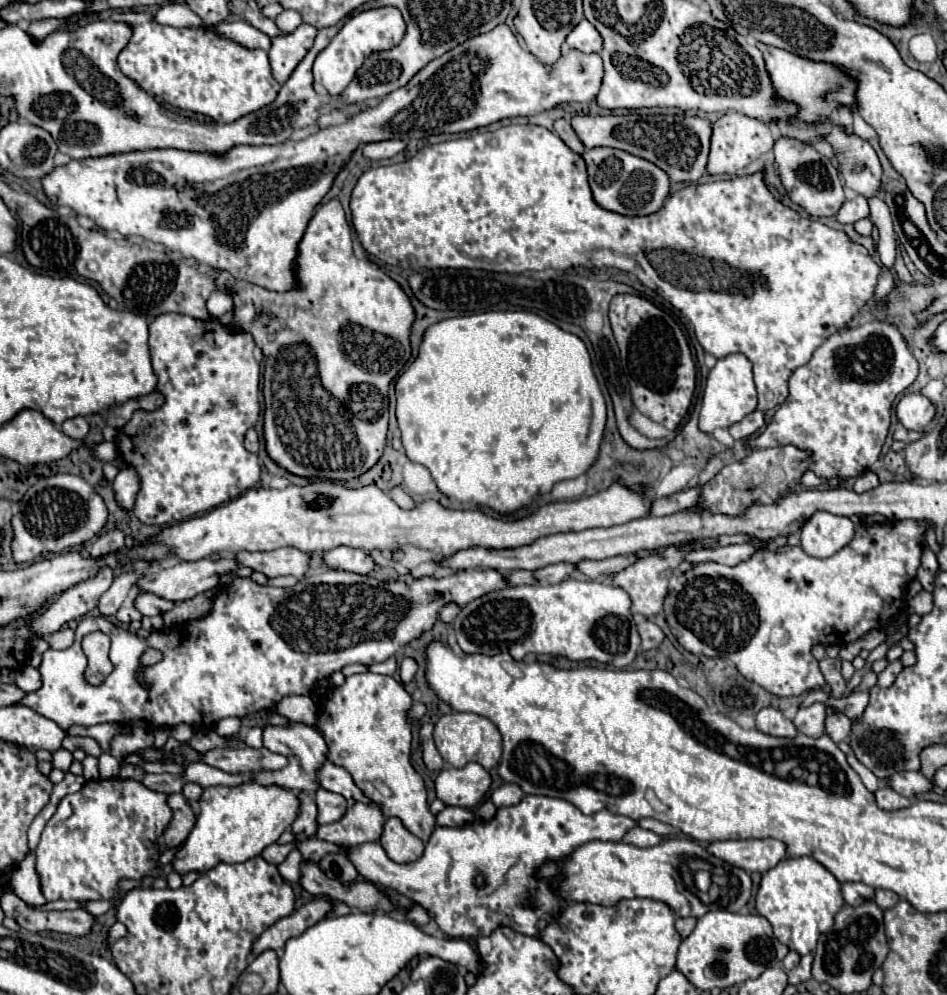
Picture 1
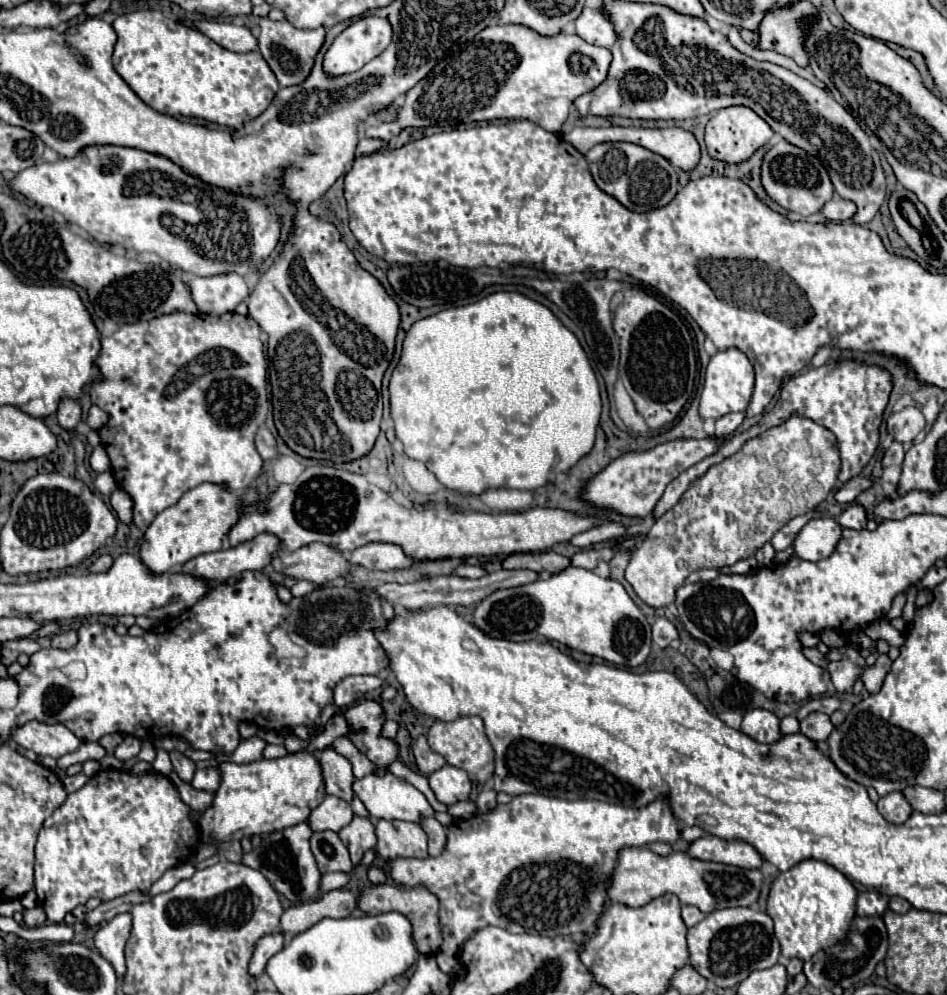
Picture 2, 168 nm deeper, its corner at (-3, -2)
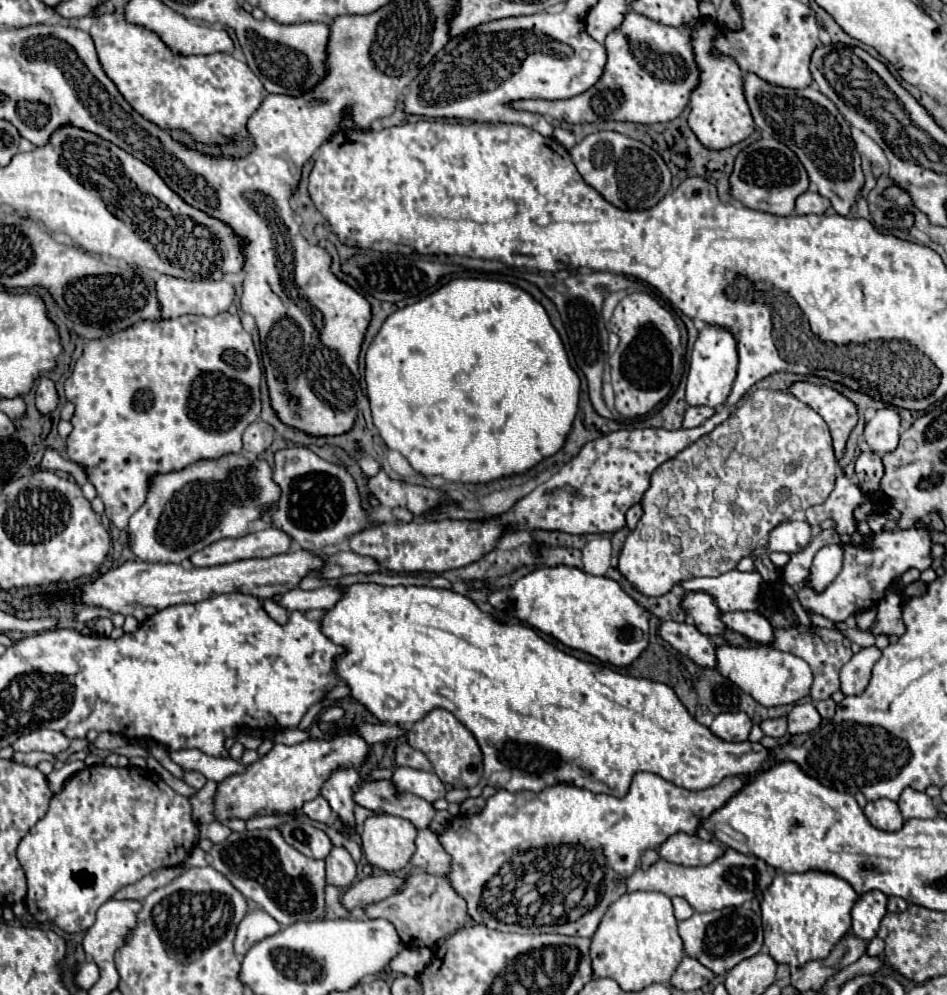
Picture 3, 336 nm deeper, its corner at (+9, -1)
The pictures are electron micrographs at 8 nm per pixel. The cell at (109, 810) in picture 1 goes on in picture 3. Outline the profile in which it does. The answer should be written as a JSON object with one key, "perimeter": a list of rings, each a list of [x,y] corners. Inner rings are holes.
{"perimeter":[[[95,764],[95,766],[83,768],[81,772],[77,772],[75,776],[71,776],[71,778],[65,782],[63,790],[53,796],[51,806],[49,806],[49,812],[45,814],[45,818],[41,818],[41,820],[27,832],[27,836],[19,842],[17,858],[19,858],[21,868],[25,870],[25,876],[27,876],[29,892],[27,892],[25,904],[27,904],[27,908],[29,908],[29,914],[31,914],[35,920],[39,920],[39,922],[53,922],[53,924],[55,924],[57,928],[61,928],[63,932],[69,932],[69,934],[83,932],[83,930],[87,930],[87,928],[93,926],[97,908],[99,908],[103,902],[107,902],[119,888],[139,882],[143,876],[151,874],[153,870],[183,864],[183,862],[187,860],[187,856],[191,854],[191,850],[197,846],[197,840],[199,840],[199,826],[197,826],[197,822],[193,820],[193,816],[191,816],[189,798],[185,798],[185,796],[177,794],[175,790],[171,790],[155,772],[151,772],[151,770],[141,770],[141,768],[133,768],[133,766],[127,766],[127,768],[113,768],[113,766],[105,766],[105,764]]]}

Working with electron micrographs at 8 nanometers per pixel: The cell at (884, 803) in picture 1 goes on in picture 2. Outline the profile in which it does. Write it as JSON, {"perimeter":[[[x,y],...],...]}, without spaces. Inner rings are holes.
{"perimeter":[[[889,793],[887,797],[881,797],[877,801],[877,809],[891,823],[903,823],[913,813],[913,809],[907,803],[907,799],[903,797],[903,793]]]}

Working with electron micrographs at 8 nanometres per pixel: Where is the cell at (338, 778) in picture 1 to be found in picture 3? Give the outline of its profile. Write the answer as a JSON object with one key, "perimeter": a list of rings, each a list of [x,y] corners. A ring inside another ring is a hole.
{"perimeter":[[[365,782],[361,790],[353,796],[357,804],[371,808],[371,810],[383,810],[385,814],[407,818],[415,824],[415,828],[429,828],[435,808],[431,802],[417,798],[409,792],[397,792],[391,782]]]}

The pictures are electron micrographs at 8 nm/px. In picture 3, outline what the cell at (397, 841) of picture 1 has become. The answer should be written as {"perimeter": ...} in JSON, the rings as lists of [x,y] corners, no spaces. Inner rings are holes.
{"perimeter":[[[371,816],[363,826],[363,854],[367,862],[385,872],[405,868],[415,854],[417,828],[397,816]]]}

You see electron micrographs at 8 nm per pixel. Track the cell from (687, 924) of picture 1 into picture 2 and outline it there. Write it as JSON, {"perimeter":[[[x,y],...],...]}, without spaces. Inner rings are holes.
{"perimeter":[[[683,907],[683,911],[681,911],[681,915],[683,915],[683,921],[685,921],[685,925],[687,927],[693,927],[693,925],[697,925],[699,921],[703,921],[703,913],[699,911],[699,909],[695,909],[695,907]]]}

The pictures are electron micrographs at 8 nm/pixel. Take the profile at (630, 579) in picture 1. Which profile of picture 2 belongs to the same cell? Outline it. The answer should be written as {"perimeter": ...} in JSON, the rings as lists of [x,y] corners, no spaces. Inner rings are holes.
{"perimeter":[[[791,415],[783,425],[747,441],[741,451],[723,463],[713,465],[703,477],[699,477],[679,499],[679,503],[655,521],[647,533],[647,539],[635,549],[625,569],[625,579],[631,583],[639,599],[649,607],[669,607],[675,599],[675,589],[685,583],[691,571],[703,567],[719,569],[723,565],[733,565],[739,559],[751,557],[789,519],[815,509],[837,487],[837,471],[839,453],[833,433],[811,419]]]}

